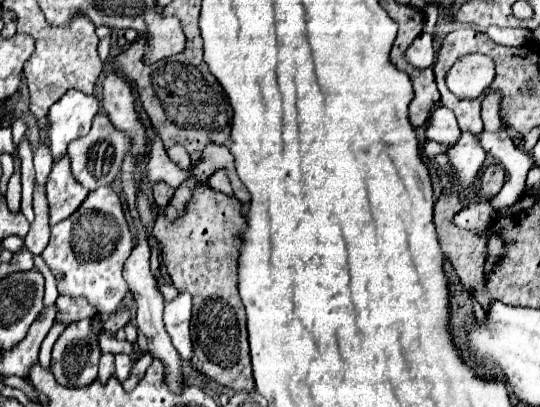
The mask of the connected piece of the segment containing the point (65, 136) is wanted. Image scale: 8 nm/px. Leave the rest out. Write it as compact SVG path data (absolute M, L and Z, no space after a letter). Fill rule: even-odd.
M74 88L50 106L46 116L48 126L42 130L42 134L48 140L48 150L54 162L66 154L72 140L86 136L98 108L100 106L94 96L86 96Z

